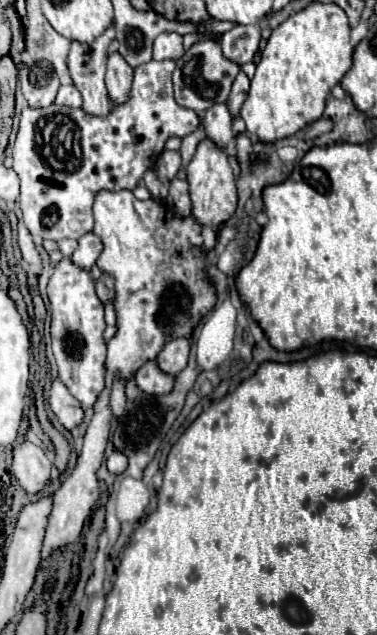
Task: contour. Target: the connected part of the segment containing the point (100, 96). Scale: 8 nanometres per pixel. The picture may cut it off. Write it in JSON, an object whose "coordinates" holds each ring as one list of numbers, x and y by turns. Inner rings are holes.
{"coordinates":[[110,24,94,42,70,42,68,70,74,80,74,86,80,90,84,104,82,108,90,114,108,114,110,98,104,86,108,44,114,40,116,30]]}

